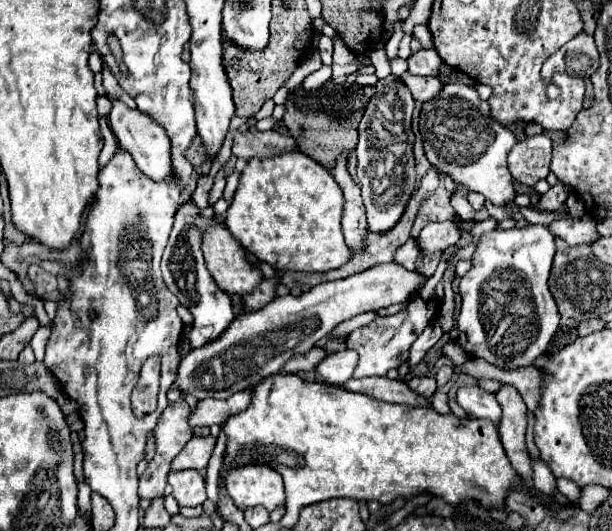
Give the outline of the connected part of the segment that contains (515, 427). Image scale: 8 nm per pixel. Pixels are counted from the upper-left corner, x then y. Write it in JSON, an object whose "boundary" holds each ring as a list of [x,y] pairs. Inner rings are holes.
{"boundary":[[[503,384],[501,390],[495,394],[503,416],[499,422],[499,436],[503,442],[503,448],[507,452],[507,458],[511,460],[513,468],[523,476],[525,480],[531,478],[531,458],[525,444],[525,428],[527,428],[527,406],[517,392],[515,386]]]}

